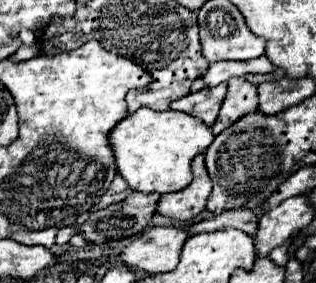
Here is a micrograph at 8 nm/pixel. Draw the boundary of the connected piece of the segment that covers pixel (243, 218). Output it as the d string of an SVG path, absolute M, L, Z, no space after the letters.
M240 208L240 210L228 210L222 212L220 216L214 218L206 218L198 224L192 224L188 228L190 234L200 234L200 232L216 232L222 228L238 228L250 236L256 236L256 224L258 224L258 216L252 210Z

